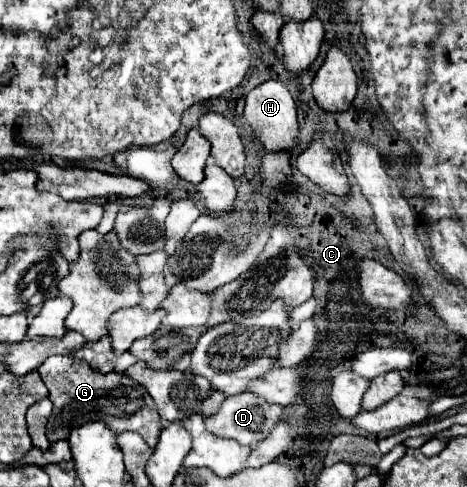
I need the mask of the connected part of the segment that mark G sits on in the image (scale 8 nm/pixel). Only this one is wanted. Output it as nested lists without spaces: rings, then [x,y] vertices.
[[[62,355],[50,357],[46,363],[42,363],[42,367],[38,367],[38,373],[50,391],[50,401],[54,403],[50,421],[46,425],[46,433],[52,443],[68,439],[72,427],[80,427],[88,421],[104,421],[114,433],[134,431],[142,435],[152,449],[156,447],[162,421],[152,397],[134,379],[118,371],[100,373],[82,359]]]

